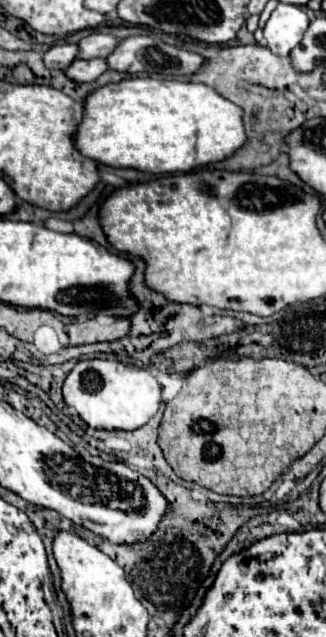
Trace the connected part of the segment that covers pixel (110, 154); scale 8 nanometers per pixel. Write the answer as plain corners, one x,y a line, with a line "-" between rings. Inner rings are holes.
132,77
120,83
110,83
86,97
86,121
78,127
78,149
86,157
110,167
130,167
152,175
188,173
196,167
210,165
232,157
246,143
244,111
204,83
184,83
176,79

